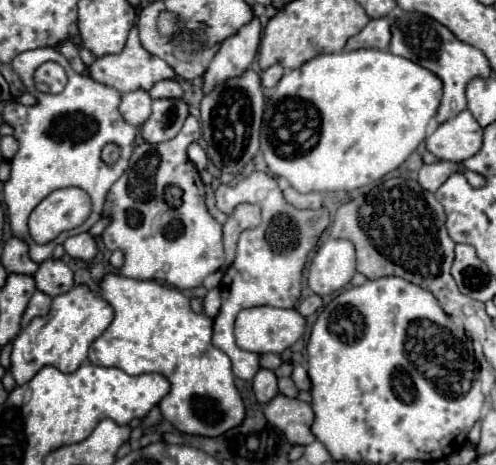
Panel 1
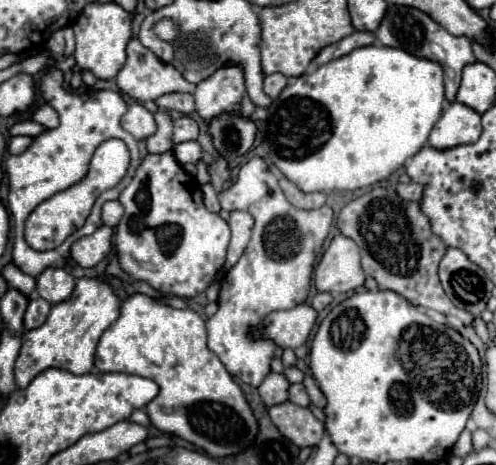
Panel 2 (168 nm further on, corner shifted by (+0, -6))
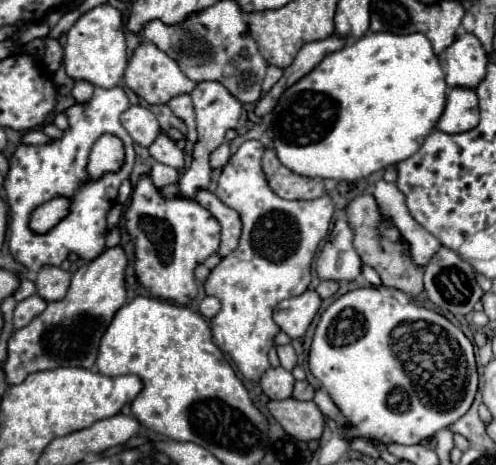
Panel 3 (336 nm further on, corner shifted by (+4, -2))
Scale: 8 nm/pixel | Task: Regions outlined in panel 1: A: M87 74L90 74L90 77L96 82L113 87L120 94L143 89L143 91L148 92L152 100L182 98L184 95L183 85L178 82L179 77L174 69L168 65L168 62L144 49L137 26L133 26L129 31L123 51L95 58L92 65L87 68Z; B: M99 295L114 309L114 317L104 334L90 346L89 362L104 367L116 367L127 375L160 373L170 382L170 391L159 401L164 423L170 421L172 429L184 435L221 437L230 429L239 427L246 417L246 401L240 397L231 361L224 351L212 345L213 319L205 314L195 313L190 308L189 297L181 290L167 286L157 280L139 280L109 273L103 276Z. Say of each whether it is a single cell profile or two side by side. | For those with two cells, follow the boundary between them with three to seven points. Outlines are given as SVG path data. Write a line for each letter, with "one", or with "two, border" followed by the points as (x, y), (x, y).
A: two, border (177, 80), (165, 77), (162, 80), (158, 80), (147, 91)
B: one

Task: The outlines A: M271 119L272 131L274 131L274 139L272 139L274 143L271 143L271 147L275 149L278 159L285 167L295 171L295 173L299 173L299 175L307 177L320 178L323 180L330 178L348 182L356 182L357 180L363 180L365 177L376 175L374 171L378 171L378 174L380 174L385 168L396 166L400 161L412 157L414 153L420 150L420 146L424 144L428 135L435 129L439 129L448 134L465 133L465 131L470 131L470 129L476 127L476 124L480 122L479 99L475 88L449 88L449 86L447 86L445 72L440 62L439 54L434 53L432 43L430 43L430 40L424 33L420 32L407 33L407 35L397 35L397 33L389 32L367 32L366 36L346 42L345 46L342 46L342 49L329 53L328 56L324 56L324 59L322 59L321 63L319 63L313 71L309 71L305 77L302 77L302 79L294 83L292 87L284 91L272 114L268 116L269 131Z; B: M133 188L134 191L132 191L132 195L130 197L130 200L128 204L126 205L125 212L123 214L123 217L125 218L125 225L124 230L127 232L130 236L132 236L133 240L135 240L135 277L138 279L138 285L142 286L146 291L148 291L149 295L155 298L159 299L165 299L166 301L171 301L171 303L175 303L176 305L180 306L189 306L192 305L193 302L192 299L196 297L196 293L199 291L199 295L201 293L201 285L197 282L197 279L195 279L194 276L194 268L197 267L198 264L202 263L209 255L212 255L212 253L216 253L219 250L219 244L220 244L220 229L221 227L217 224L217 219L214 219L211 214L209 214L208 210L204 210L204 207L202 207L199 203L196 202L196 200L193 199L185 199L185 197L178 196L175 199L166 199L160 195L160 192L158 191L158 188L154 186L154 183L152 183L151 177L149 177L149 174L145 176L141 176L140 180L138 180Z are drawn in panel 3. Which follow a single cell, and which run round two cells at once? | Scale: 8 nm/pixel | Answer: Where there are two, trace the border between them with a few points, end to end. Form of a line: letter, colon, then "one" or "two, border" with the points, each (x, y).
A: two, border (449, 88), (446, 92), (443, 111), (436, 124), (437, 128)
B: one

